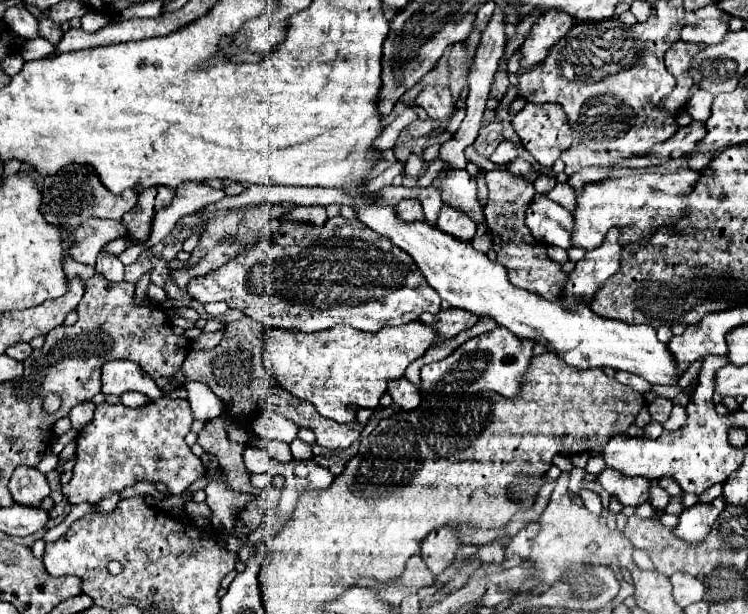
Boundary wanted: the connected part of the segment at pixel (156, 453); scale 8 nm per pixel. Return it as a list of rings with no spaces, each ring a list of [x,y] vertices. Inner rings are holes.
[[[167,396],[141,408],[107,402],[97,406],[93,422],[77,436],[73,478],[63,486],[69,504],[95,504],[109,492],[123,492],[135,482],[165,482],[173,494],[187,490],[195,480],[207,474],[203,462],[185,442],[193,420],[187,400],[173,400]]]

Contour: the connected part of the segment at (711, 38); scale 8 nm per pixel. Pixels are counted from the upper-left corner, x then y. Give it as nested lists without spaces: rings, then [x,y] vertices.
[[[701,20],[693,26],[683,26],[681,40],[693,42],[693,44],[717,44],[723,40],[725,32],[729,32],[729,26],[721,20]]]

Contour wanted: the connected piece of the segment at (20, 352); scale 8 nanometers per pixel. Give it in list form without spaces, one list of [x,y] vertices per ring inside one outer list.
[[[17,342],[17,344],[13,344],[13,346],[7,348],[7,354],[11,358],[15,358],[15,360],[21,362],[21,360],[25,360],[31,354],[31,346],[27,342]]]

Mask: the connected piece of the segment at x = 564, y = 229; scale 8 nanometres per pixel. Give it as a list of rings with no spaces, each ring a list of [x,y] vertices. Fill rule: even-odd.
[[[535,194],[525,224],[539,242],[565,250],[573,248],[573,214],[551,202],[545,194]]]

